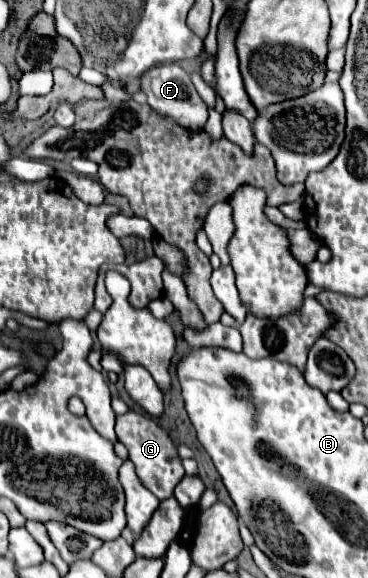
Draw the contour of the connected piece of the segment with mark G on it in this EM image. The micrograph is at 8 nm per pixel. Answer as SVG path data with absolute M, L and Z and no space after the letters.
M131 410L123 416L117 416L115 434L117 434L117 440L129 450L129 460L135 464L137 476L143 482L143 486L149 488L159 500L173 496L173 488L185 476L185 470L181 466L177 446L171 440L169 432L159 422L155 422L153 418L147 418L143 414L137 414Z

